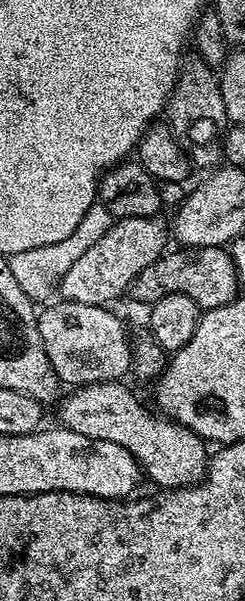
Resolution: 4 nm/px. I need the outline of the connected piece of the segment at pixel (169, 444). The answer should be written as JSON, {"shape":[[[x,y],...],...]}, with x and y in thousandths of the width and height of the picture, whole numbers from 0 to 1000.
{"shape":[[[502,634],[388,636],[363,642],[335,642],[290,651],[294,657],[278,664],[265,661],[241,671],[245,696],[257,714],[298,715],[355,729],[396,729],[400,732],[449,732],[449,739],[498,739],[547,759],[547,765],[571,774],[584,794],[604,795],[629,807],[653,809],[669,815],[743,815],[800,807],[833,797],[841,787],[841,755],[833,747],[841,737],[829,729],[792,720],[776,712],[731,709],[669,692],[616,689],[604,682],[571,677],[571,669],[506,644]]]}

